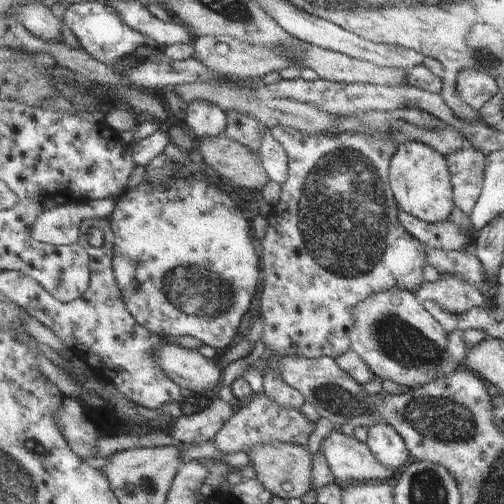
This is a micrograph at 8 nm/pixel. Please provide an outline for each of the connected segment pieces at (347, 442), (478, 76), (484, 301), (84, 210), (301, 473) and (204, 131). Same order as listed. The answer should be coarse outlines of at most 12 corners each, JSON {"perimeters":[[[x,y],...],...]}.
{"perimeters":[[[333,430],[322,440],[340,485],[390,482],[396,471],[367,443]],[[461,70],[455,90],[478,112],[503,90],[495,77]],[[451,274],[423,282],[415,292],[451,314],[494,302],[471,282]],[[115,199],[45,209],[31,236],[78,244],[80,222],[108,218]],[[269,442],[247,450],[248,465],[273,495],[313,488],[313,454]],[[191,102],[186,125],[195,138],[223,137],[229,116],[211,102]]]}

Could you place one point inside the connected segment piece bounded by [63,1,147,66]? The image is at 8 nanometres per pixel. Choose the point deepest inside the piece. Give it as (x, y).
(103, 34)

